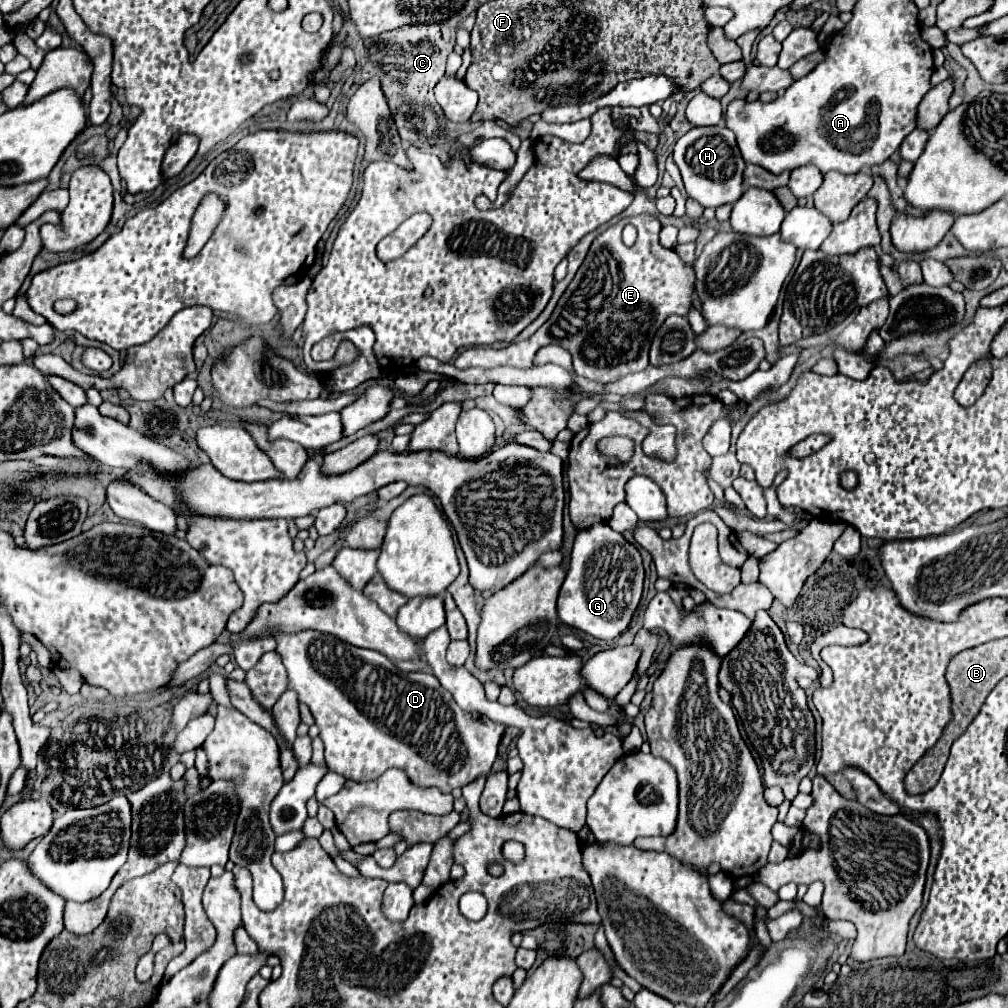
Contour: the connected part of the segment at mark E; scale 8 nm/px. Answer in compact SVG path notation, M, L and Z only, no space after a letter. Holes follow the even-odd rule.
M654 214L618 220L594 238L588 256L558 300L552 316L532 338L508 344L506 348L468 348L454 360L454 366L460 370L474 366L531 367L538 348L558 342L572 354L576 374L588 380L614 382L626 374L644 370L648 366L650 340L662 320L668 314L686 316L692 306L694 270L686 268L672 248L660 244L660 230L660 218ZM626 224L638 228L636 244L630 248L622 242L622 228Z

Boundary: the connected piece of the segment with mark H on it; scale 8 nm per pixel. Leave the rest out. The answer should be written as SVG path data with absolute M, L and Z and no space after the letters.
M724 124L690 128L674 146L674 162L680 168L686 194L704 208L718 208L722 204L736 202L742 196L744 160L740 156L734 132Z

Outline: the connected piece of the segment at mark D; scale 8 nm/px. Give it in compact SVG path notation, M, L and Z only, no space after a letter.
M306 630L298 634L276 634L274 638L278 642L276 652L282 656L288 670L288 688L310 708L316 726L320 728L330 770L356 782L368 782L396 766L410 776L412 784L422 788L436 786L442 792L452 792L454 788L462 788L476 778L490 774L504 724L492 722L486 716L474 718L470 712L460 710L450 692L446 692L430 672L400 672L394 662L380 652L352 646L324 632Z

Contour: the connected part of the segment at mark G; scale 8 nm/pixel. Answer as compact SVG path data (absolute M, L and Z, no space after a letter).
M606 522L580 530L574 540L566 580L558 596L558 618L598 640L614 640L620 636L640 602L644 568L640 552L620 532L614 532Z

